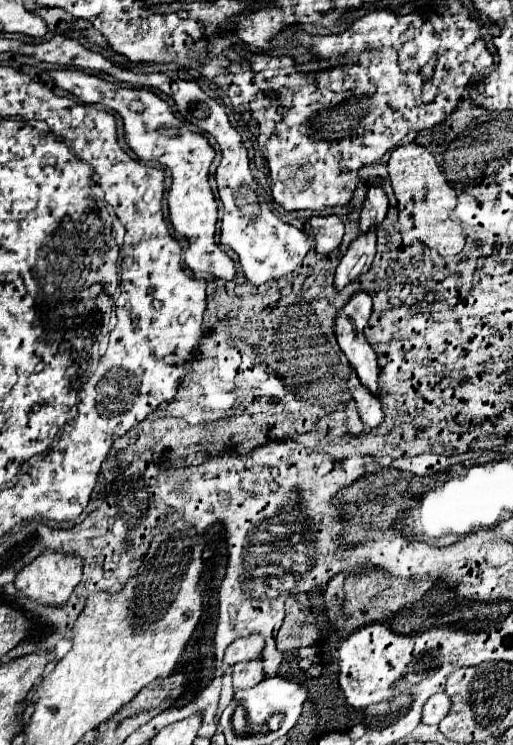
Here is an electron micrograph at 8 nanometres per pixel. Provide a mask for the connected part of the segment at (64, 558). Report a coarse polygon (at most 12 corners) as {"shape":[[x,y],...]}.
{"shape":[[47,549],[15,577],[19,593],[63,607],[81,557]]}

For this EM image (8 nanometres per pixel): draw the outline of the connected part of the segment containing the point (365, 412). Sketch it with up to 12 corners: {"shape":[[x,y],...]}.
{"shape":[[355,373],[349,391],[367,427],[383,423],[381,401],[361,387]]}

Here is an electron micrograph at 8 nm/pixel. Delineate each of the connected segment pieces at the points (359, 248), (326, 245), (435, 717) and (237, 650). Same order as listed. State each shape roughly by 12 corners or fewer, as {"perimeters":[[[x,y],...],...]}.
{"perimeters":[[[375,231],[351,241],[335,271],[335,289],[343,289],[371,267]],[[337,215],[311,217],[315,251],[329,255],[341,245]],[[445,693],[429,697],[421,723],[437,725],[449,713]],[[261,635],[237,639],[225,651],[223,663],[239,661],[259,657]]]}

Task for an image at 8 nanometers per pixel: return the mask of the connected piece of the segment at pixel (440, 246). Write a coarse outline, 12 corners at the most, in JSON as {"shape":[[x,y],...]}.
{"shape":[[417,143],[393,149],[389,179],[405,245],[457,255],[455,189]]}

